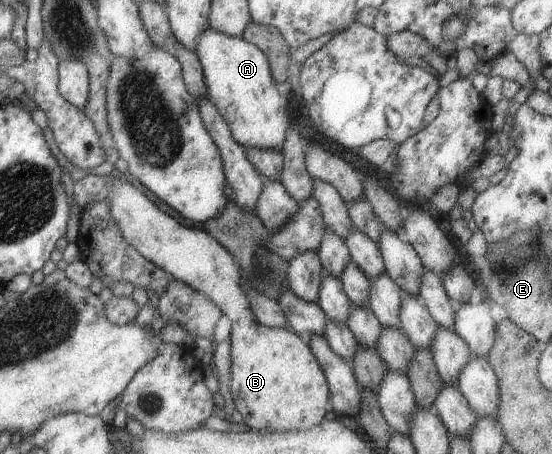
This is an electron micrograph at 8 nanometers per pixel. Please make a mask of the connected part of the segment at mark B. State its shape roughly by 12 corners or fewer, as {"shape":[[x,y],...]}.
{"shape":[[119,175],[106,199],[141,257],[231,320],[229,387],[243,428],[331,415],[293,330],[249,309],[233,256]]}

